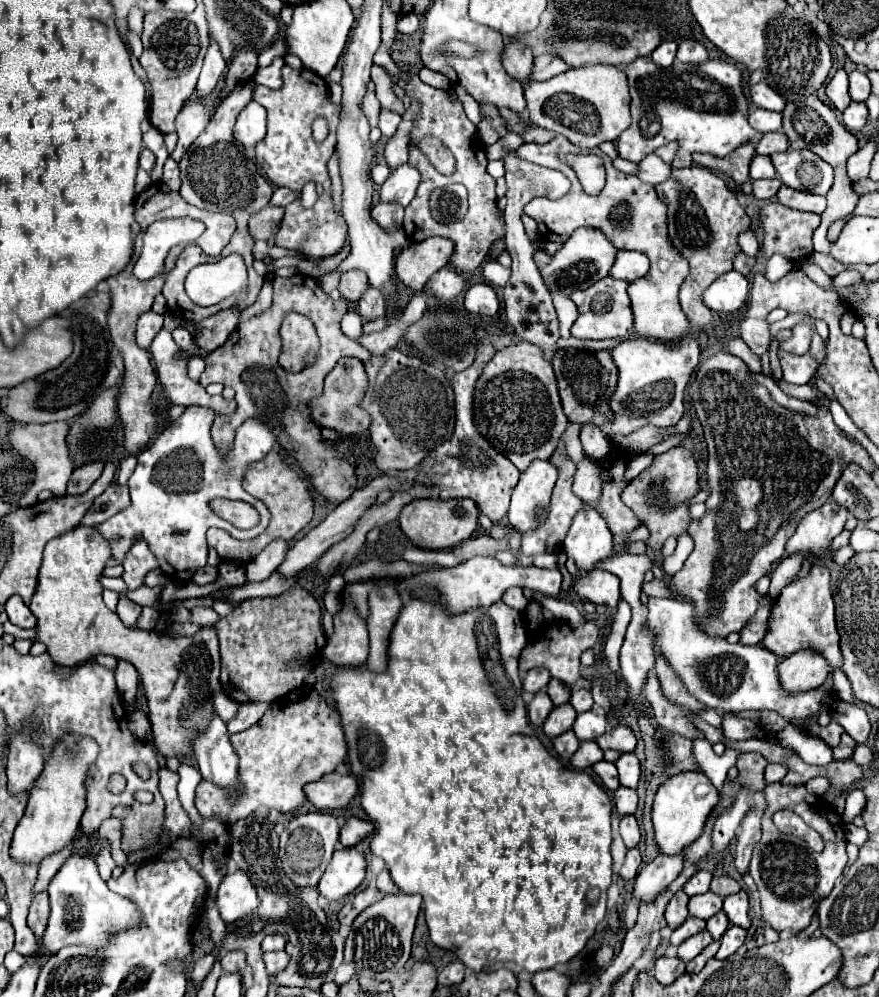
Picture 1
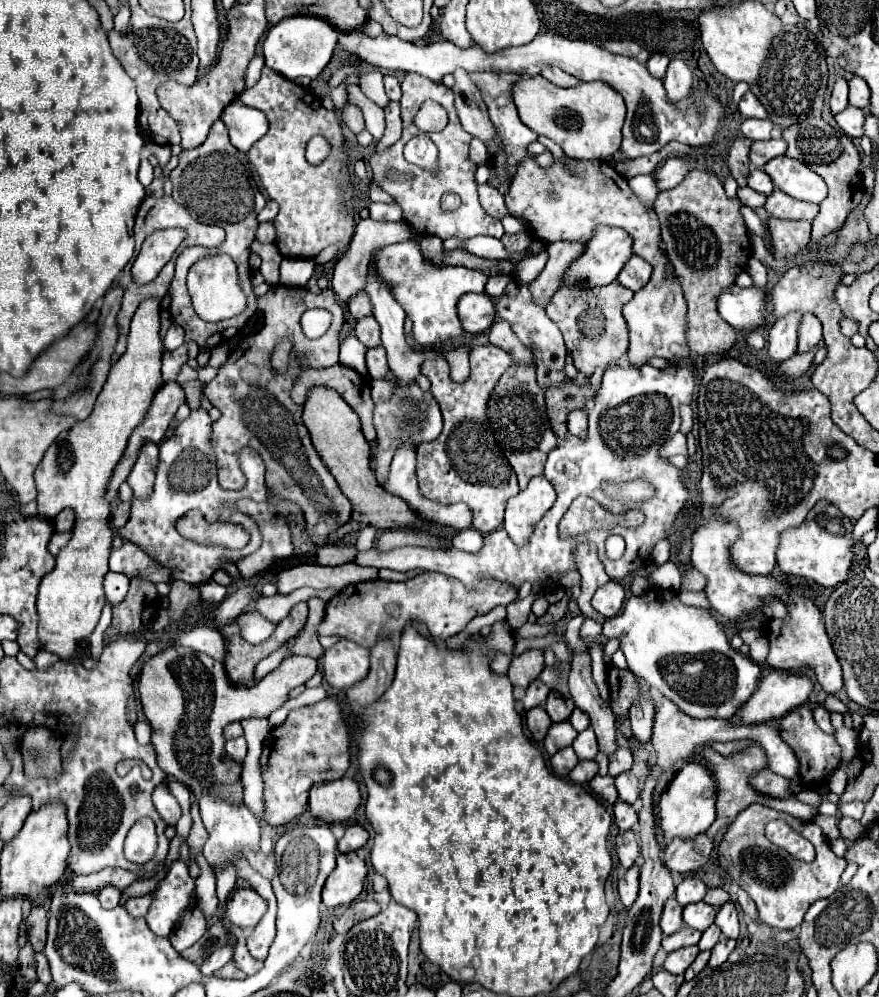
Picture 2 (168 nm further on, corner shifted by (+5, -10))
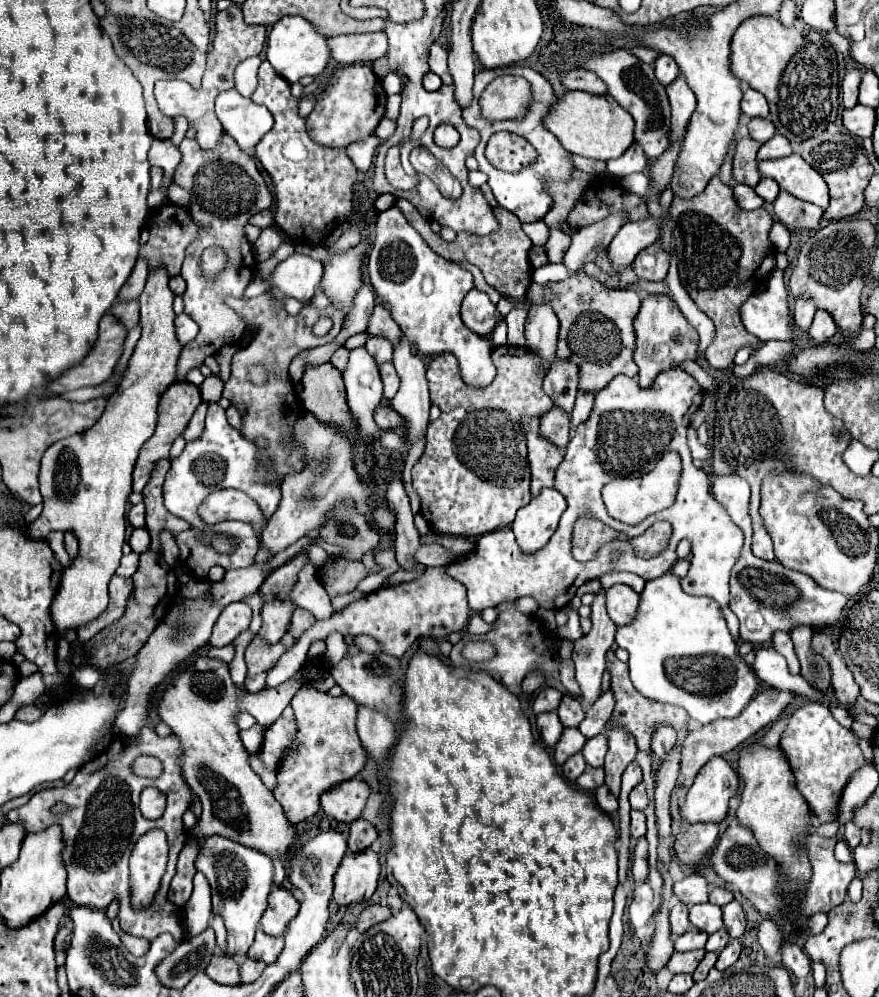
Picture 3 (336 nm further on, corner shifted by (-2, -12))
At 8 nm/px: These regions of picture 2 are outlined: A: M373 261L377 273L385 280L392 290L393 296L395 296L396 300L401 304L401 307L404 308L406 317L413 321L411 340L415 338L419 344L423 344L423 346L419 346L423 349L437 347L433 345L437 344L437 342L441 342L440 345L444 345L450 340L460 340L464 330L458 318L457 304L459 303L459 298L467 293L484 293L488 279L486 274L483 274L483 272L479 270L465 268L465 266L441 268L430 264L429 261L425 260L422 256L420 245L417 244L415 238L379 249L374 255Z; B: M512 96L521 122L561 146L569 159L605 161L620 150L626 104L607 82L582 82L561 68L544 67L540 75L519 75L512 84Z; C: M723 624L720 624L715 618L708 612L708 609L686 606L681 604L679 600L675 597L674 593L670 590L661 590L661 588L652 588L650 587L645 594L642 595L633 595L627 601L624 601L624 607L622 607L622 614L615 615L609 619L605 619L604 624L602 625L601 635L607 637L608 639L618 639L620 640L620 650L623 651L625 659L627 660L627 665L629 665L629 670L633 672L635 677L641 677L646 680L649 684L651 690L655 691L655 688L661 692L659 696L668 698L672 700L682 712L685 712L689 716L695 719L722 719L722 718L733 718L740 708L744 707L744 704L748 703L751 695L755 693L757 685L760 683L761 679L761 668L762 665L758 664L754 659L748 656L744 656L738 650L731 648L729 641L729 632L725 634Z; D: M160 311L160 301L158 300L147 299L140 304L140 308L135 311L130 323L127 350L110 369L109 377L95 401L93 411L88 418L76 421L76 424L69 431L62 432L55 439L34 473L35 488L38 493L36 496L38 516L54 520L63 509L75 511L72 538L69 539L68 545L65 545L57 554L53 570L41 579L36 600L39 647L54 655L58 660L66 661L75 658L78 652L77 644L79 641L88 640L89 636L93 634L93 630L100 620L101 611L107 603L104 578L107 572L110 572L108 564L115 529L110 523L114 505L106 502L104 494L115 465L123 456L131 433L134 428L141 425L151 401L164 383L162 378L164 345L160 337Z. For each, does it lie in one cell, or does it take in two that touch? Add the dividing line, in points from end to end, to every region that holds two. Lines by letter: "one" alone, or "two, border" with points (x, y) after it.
A: one
B: two, border (539, 75), (542, 75), (549, 82), (562, 87), (572, 86), (580, 81)
C: one
D: one

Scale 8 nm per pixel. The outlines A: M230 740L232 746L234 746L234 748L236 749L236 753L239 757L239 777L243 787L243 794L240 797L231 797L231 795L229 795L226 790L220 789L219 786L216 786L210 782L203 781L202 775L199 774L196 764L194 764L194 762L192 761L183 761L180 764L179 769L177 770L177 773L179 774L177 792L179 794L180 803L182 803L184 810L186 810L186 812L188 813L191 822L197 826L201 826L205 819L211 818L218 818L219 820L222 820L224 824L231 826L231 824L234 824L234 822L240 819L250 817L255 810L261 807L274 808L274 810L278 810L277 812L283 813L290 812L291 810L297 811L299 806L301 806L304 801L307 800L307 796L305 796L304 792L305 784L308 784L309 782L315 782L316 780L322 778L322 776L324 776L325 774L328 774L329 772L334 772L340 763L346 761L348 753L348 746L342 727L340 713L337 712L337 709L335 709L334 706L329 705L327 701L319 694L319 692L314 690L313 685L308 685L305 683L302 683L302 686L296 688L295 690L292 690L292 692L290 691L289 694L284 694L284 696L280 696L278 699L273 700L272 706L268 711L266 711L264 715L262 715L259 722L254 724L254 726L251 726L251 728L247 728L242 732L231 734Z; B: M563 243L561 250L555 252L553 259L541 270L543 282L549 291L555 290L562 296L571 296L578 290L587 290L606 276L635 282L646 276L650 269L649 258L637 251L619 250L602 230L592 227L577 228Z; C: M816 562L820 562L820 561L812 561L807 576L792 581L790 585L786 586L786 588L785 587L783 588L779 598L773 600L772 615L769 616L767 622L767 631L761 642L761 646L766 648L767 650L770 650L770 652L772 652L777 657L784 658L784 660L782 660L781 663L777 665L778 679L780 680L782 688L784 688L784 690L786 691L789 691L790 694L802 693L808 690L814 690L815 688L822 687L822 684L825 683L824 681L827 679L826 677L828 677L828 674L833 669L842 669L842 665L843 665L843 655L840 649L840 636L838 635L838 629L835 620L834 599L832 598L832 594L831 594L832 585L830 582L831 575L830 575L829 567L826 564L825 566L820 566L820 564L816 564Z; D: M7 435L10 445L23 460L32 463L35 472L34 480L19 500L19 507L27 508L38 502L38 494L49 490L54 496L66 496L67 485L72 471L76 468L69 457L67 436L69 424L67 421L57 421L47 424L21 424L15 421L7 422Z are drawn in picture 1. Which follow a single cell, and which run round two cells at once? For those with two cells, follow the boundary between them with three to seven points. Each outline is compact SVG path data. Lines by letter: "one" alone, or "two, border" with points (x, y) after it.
A: two, border (202, 781), (196, 787), (194, 804), (204, 819)
B: two, border (619, 250), (616, 253), (609, 274)
C: two, border (784, 658), (800, 649), (814, 649), (832, 669)
D: one

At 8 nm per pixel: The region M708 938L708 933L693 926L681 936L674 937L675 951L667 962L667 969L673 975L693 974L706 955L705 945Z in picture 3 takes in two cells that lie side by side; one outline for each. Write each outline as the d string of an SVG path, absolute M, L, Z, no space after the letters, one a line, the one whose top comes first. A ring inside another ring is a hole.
M689 927L684 934L674 937L675 952L688 952L691 950L705 949L708 933L696 927Z
M706 949L691 950L688 952L673 952L667 962L667 969L673 974L693 974L700 961L706 955Z

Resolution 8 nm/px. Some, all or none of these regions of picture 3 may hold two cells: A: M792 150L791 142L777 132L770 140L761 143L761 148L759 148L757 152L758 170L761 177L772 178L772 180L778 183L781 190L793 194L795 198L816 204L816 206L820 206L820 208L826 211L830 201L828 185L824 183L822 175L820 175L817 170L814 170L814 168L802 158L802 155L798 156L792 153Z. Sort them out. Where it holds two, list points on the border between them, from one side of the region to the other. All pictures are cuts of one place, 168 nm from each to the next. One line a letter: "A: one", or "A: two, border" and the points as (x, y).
A: two, border (792, 154), (775, 158), (758, 161)

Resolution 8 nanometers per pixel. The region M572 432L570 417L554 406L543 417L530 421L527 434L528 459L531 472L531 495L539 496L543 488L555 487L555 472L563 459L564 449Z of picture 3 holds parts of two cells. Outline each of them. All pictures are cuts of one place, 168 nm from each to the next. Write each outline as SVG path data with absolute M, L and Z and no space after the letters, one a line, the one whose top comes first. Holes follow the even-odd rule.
M554 406L539 419L540 436L551 445L564 450L572 432L570 417L561 408Z
M539 418L530 421L527 434L528 459L531 472L531 495L539 496L543 488L555 487L555 472L564 450L551 445L539 433Z

